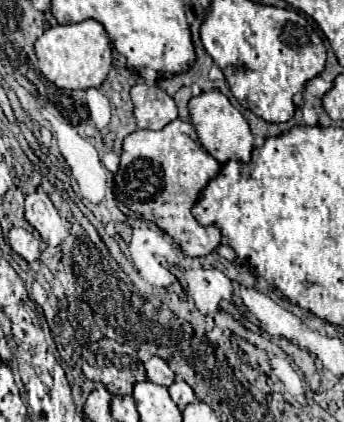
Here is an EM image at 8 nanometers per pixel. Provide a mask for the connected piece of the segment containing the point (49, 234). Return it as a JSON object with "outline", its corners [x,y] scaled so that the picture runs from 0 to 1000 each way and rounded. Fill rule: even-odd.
{"outline":[[[131,455],[78,460],[73,517],[142,583],[172,583],[195,559],[195,540],[183,536],[166,493],[154,488]]]}

